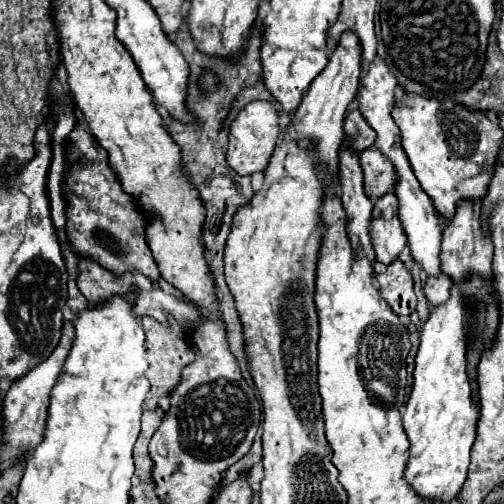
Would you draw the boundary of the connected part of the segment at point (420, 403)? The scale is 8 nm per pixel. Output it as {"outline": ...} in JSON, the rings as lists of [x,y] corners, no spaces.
{"outline":[[[472,274],[468,282],[454,284],[448,304],[432,308],[430,318],[422,328],[422,342],[416,356],[414,370],[414,390],[406,404],[404,430],[410,440],[410,460],[406,466],[406,480],[424,500],[450,502],[458,496],[462,484],[466,482],[466,472],[470,466],[470,448],[476,438],[476,424],[480,418],[478,402],[472,394],[472,386],[466,372],[466,348],[468,334],[464,328],[464,308],[476,310],[480,304],[486,308],[484,328],[482,328],[482,350],[488,348],[488,336],[496,332],[496,320],[500,314],[492,304],[492,280],[482,274]]]}

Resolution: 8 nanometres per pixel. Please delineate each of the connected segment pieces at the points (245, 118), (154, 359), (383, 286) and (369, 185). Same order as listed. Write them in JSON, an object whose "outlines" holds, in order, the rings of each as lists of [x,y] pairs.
{"outlines":[[[[250,102],[246,104],[236,120],[230,126],[228,134],[228,152],[226,152],[226,162],[228,166],[238,172],[240,176],[248,176],[254,172],[264,172],[268,166],[268,160],[276,148],[280,136],[280,126],[278,126],[278,110],[270,102]]],[[[148,316],[142,318],[142,326],[146,332],[146,360],[148,360],[148,378],[150,378],[150,392],[146,396],[146,408],[154,410],[158,408],[158,398],[170,394],[174,386],[180,380],[182,368],[190,362],[190,350],[184,346],[184,332],[178,326],[172,324],[156,324],[156,320],[148,320]]],[[[392,262],[384,274],[376,274],[380,296],[390,304],[398,316],[410,316],[416,308],[416,294],[412,290],[412,274],[400,262]]],[[[368,148],[360,152],[360,164],[364,170],[364,190],[370,200],[394,192],[396,170],[384,154],[380,154],[376,148]]]]}

